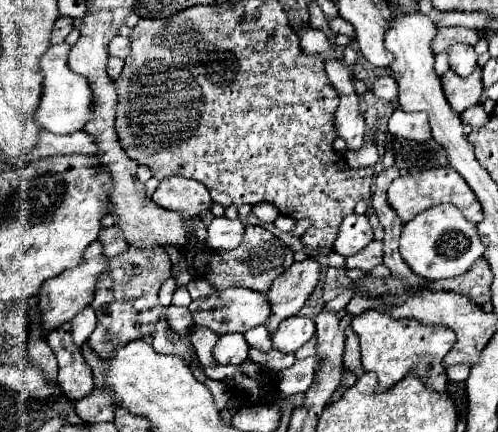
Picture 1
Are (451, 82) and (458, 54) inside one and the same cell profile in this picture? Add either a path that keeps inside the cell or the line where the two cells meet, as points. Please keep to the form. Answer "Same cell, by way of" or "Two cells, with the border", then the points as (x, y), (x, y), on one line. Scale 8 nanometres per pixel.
Two cells, with the border (450, 70), (455, 71), (457, 75), (460, 75), (462, 78), (465, 78), (469, 75), (472, 75), (473, 71), (476, 71), (479, 68)

